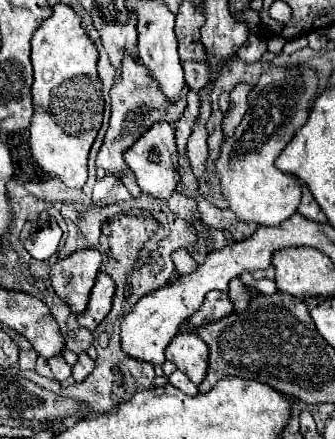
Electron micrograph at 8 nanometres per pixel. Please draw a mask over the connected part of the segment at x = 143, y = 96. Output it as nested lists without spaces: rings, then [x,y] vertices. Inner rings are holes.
[[[130,51],[124,55],[122,67],[120,67],[120,81],[114,83],[114,87],[110,89],[110,101],[112,101],[112,115],[110,115],[110,127],[106,131],[106,137],[102,141],[102,147],[96,155],[96,165],[102,167],[106,173],[118,177],[118,173],[126,171],[128,165],[124,163],[122,153],[134,145],[154,123],[158,121],[170,121],[176,123],[184,109],[186,109],[186,93],[190,91],[188,85],[184,85],[184,89],[180,91],[176,101],[168,101],[166,95],[162,93],[158,81],[154,81],[154,77],[150,75],[150,69],[146,69],[146,65],[134,57]]]

